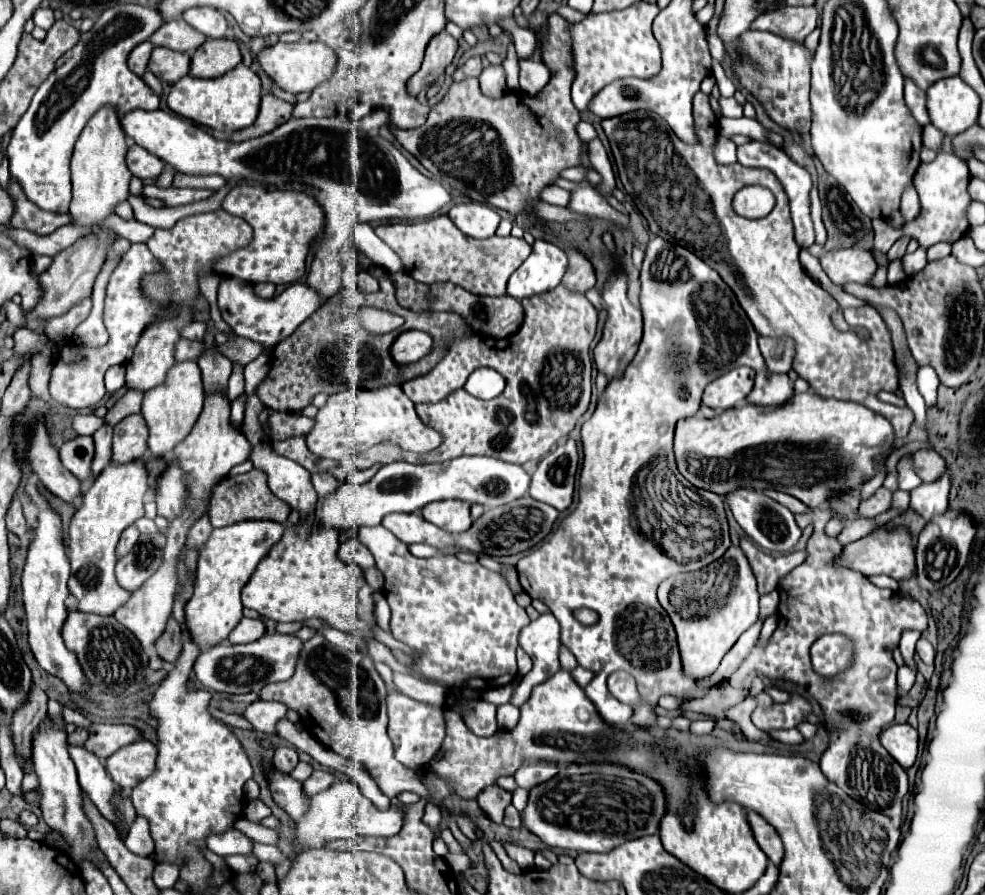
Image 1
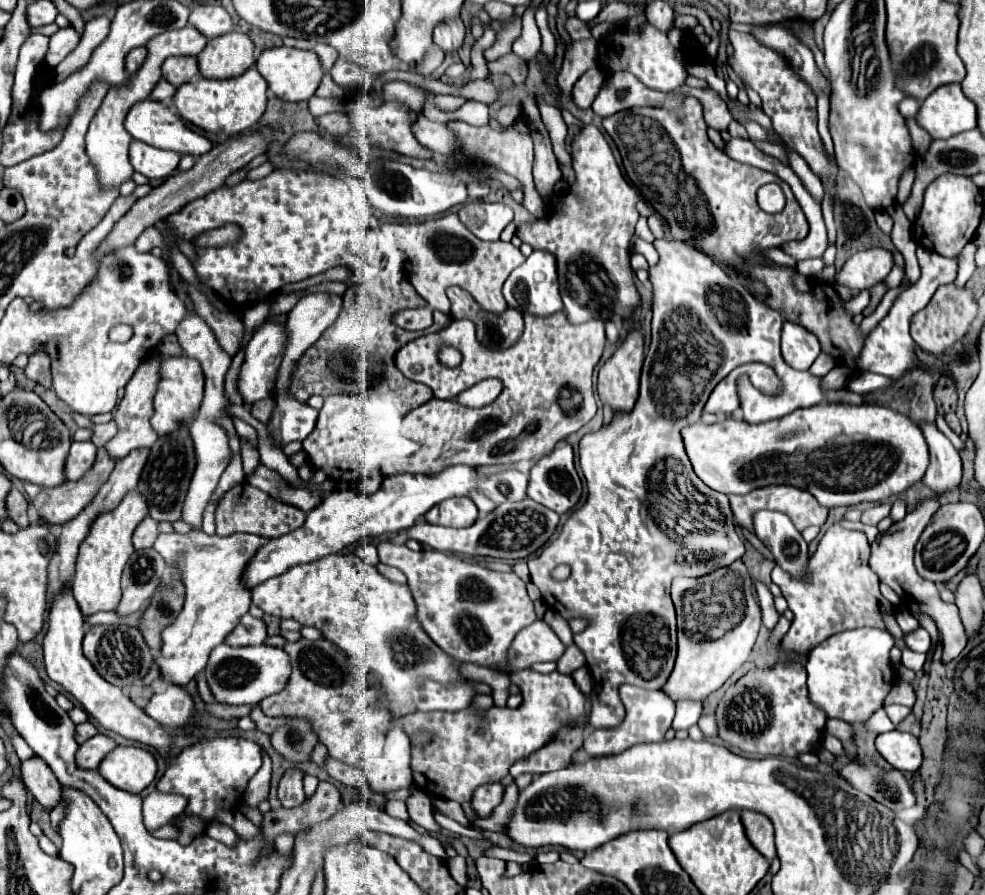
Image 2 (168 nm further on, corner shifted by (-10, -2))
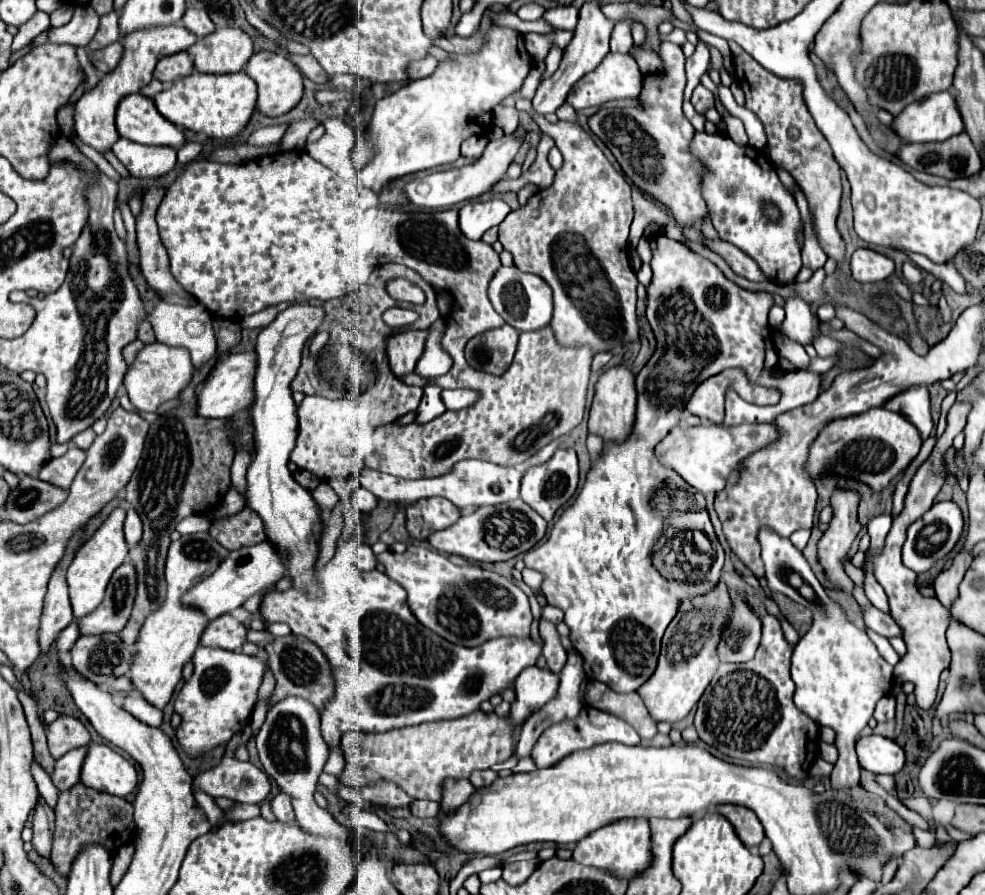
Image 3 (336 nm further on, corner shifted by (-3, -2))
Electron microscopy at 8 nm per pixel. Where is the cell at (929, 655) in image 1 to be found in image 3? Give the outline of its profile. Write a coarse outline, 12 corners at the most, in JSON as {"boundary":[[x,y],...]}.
{"boundary":[[864,606],[866,628],[890,638],[902,630],[874,606]]}

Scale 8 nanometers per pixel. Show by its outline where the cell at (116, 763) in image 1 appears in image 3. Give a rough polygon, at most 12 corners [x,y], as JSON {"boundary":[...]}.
{"boundary":[[90,744],[80,784],[128,796],[138,772],[106,744]]}

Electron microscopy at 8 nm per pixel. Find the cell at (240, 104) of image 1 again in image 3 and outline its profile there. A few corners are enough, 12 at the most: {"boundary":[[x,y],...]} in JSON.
{"boundary":[[246,72],[178,78],[154,96],[172,124],[236,136],[256,108]]}

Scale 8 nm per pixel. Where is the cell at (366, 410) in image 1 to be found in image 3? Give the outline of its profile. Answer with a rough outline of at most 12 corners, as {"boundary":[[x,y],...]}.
{"boundary":[[304,396],[290,460],[320,480],[364,468],[364,402]]}

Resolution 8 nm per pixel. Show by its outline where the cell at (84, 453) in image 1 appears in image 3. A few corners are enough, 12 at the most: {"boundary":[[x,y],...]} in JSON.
{"boundary":[[70,444],[64,456],[48,460],[38,478],[68,490],[86,452]]}

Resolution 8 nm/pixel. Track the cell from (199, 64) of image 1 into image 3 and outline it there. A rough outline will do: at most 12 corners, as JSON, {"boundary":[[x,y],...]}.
{"boundary":[[220,28],[188,48],[198,72],[240,72],[254,50],[238,28]]}

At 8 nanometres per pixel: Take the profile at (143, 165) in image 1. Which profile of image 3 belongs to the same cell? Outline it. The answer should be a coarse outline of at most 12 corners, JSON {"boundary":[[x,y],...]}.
{"boundary":[[120,138],[112,152],[134,178],[156,178],[176,164],[176,148]]}

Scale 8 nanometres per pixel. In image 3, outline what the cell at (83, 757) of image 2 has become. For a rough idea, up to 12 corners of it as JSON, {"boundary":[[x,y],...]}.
{"boundary":[[86,748],[64,754],[54,764],[52,782],[64,792],[80,782]]}

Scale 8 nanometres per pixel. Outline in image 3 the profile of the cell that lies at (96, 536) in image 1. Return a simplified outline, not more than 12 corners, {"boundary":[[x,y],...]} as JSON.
{"boundary":[[124,508],[66,570],[76,618],[90,614],[128,558]]}

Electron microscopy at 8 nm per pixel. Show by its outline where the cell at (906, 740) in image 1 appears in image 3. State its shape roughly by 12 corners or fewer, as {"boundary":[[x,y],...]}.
{"boundary":[[884,736],[856,742],[858,762],[874,774],[904,768],[904,750]]}

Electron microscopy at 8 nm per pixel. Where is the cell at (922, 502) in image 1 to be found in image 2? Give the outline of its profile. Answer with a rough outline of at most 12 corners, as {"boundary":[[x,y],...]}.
{"boundary":[[935,424],[921,426],[931,466],[923,484],[943,496],[959,488],[961,456]]}

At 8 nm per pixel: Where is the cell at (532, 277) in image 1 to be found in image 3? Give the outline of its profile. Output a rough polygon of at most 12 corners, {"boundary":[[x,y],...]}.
{"boundary":[[500,268],[488,298],[506,324],[534,332],[552,318],[542,278]]}

